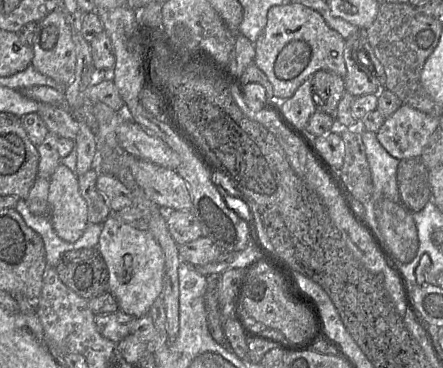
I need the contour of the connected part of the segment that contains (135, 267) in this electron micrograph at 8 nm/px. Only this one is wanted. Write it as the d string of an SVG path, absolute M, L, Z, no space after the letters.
M113 213L102 223L97 249L102 254L109 272L109 292L118 302L119 310L141 318L147 315L164 287L165 257L163 251L147 230L124 223Z

